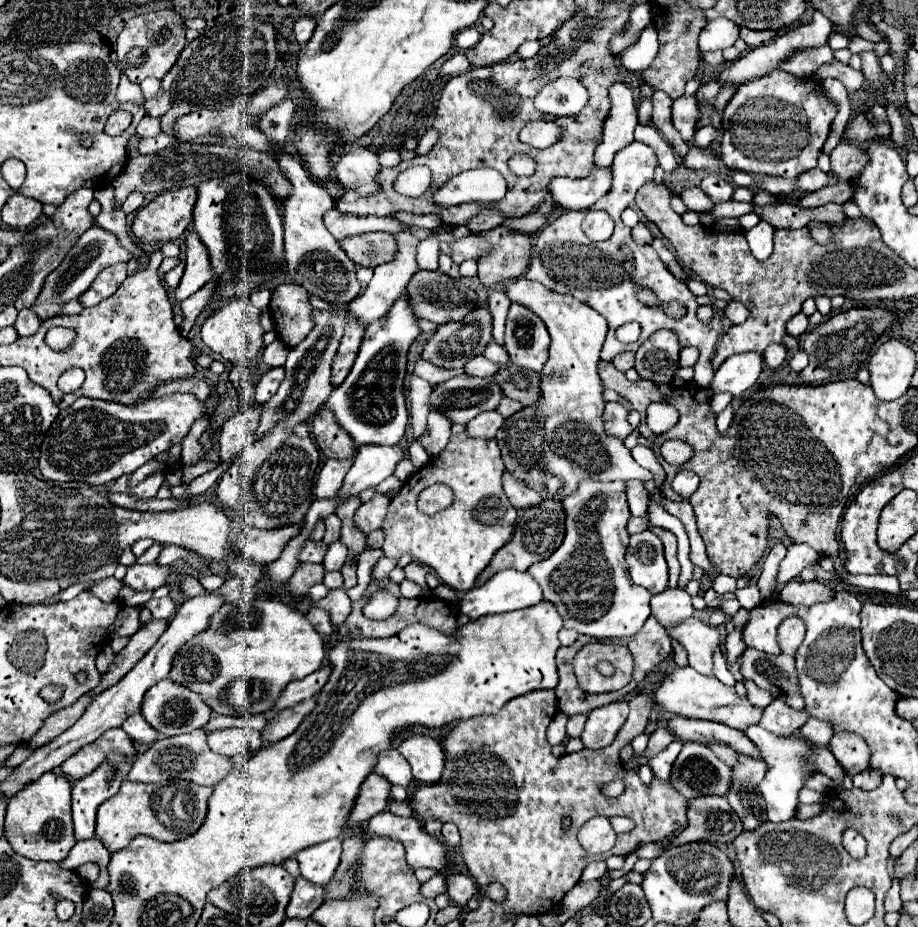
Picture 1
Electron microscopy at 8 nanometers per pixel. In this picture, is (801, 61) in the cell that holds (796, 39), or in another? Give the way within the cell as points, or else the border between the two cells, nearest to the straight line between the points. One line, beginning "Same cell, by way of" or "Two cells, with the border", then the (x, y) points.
Two cells, with the border (779, 69), (781, 63), (785, 59), (789, 59), (791, 55), (794, 55), (794, 52), (822, 47), (822, 44), (827, 43)

